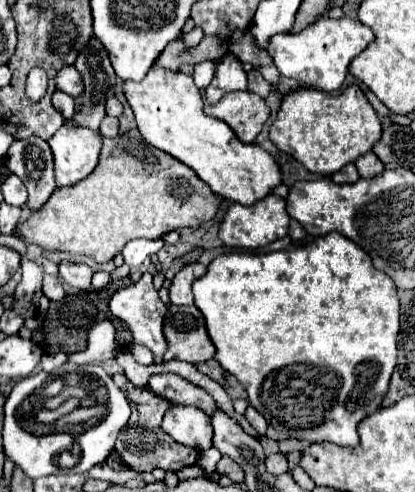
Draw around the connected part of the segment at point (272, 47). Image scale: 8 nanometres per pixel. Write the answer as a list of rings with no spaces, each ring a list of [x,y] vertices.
[[[328,18],[314,22],[314,26],[304,28],[300,34],[276,34],[268,40],[266,52],[274,60],[274,66],[282,76],[294,78],[300,84],[322,92],[336,92],[342,88],[350,62],[374,40],[374,32],[358,20],[352,18]]]

